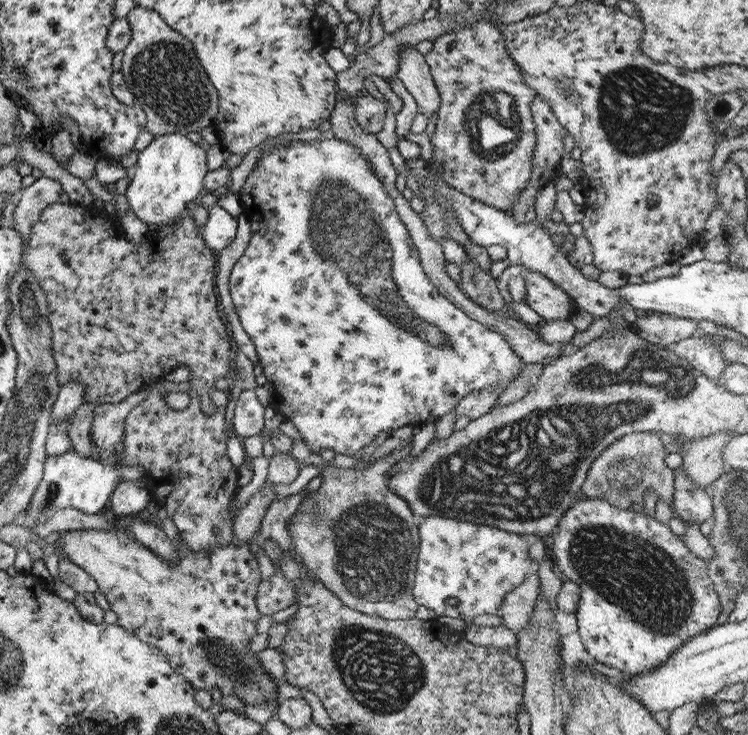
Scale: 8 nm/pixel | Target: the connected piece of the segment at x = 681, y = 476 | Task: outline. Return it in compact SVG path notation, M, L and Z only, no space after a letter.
M683 467L674 471L674 493L669 506L686 525L700 525L712 516L712 500L703 487L694 485Z

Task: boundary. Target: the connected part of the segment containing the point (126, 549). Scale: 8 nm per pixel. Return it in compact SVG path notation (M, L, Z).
M128 528L59 532L59 539L51 548L61 550L71 564L81 568L94 580L109 610L115 613L117 625L134 634L141 642L160 650L169 667L194 689L211 692L213 688L218 688L221 697L234 696L244 705L276 698L275 684L278 680L273 680L263 672L261 664L257 662L256 652L248 647L256 634L255 622L262 616L255 606L255 593L262 579L259 577L252 543L239 542L239 538L232 535L231 542L225 546L191 554L180 542L176 549L175 566L141 546Z

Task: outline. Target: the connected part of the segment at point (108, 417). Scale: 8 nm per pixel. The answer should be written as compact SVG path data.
M147 387L137 390L118 403L103 402L95 407L89 436L104 456L118 452L124 433L125 417L146 397L146 389Z

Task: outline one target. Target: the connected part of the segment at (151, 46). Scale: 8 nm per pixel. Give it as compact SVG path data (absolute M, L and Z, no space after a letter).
M140 6L124 16L130 26L131 41L122 51L121 75L145 116L144 130L158 137L165 134L198 132L211 125L217 112L218 96L207 80L191 42L169 28L156 13Z

